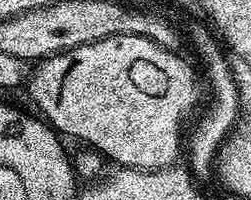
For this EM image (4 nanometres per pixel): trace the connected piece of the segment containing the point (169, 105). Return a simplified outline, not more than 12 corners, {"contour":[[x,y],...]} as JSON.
{"contour":[[111,36],[35,61],[35,111],[121,168],[171,168],[200,88]]}

